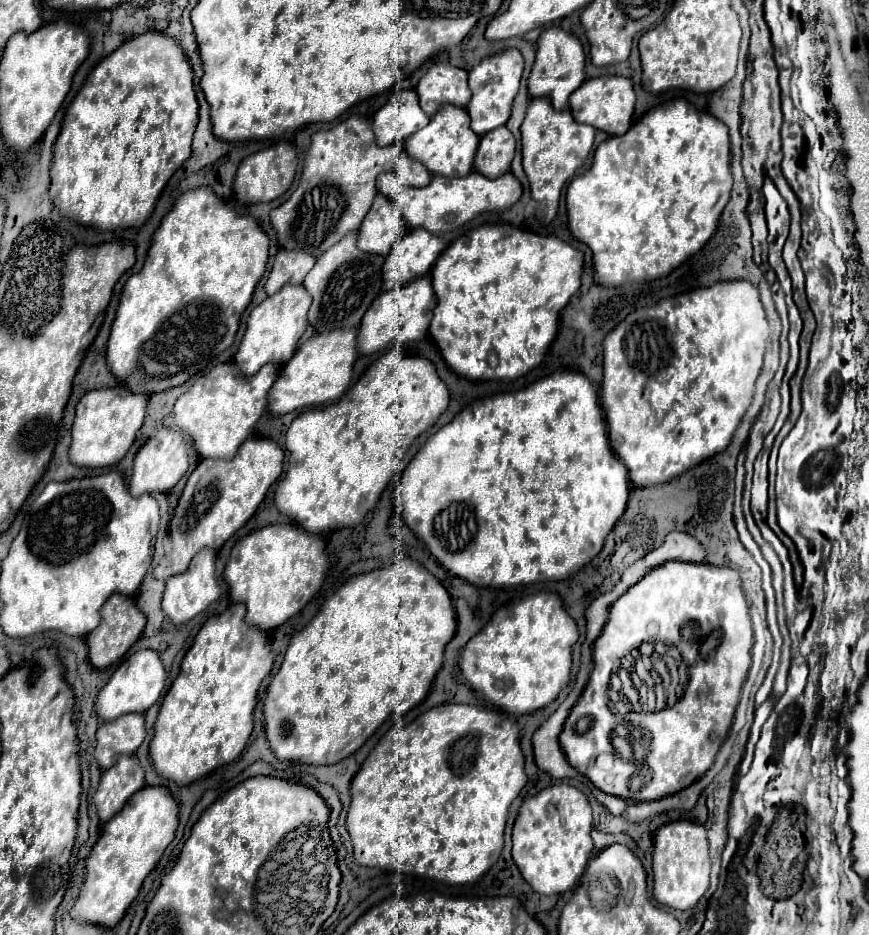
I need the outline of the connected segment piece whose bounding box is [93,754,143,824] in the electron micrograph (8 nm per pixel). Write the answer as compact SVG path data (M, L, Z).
M123 754L123 758L117 758L115 766L103 772L93 796L101 824L109 822L139 788L143 788L143 768L135 756Z

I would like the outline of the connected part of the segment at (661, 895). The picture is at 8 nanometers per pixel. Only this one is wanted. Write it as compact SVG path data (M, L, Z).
M677 820L661 826L653 840L653 898L675 910L693 908L709 886L709 844L707 830L691 820Z

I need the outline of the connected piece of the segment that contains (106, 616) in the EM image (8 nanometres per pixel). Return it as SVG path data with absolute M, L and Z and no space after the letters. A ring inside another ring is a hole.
M113 594L103 610L101 610L101 624L87 636L87 644L89 644L89 662L93 664L93 668L101 670L101 668L107 668L115 662L119 662L127 650L141 638L143 630L145 630L145 624L147 624L147 618L145 614L139 610L137 602L133 596L123 596L123 594Z

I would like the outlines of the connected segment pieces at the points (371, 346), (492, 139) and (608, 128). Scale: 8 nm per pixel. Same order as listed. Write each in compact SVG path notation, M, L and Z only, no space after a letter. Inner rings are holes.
M421 276L411 280L407 286L389 290L379 294L375 302L371 302L367 314L361 320L359 328L359 352L373 354L387 347L389 342L406 344L425 338L427 326L431 322L431 310L435 310L435 292L431 290L431 278Z
M505 126L499 130L491 130L481 136L475 154L475 170L487 174L487 178L495 178L509 170L513 156L515 156L515 136Z
M599 76L599 78L585 80L583 86L579 86L579 90L575 90L575 94L571 94L569 106L571 106L571 112L575 114L577 122L587 122L587 124L595 126L597 130L603 130L611 136L625 134L631 126L633 108L635 108L633 82L631 82L631 78L625 78L625 76Z

